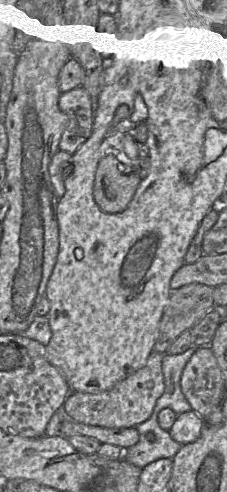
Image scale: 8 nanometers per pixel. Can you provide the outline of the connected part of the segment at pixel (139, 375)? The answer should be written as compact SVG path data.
M153 351L144 367L109 390L100 393L71 391L63 404L67 418L78 423L105 428L130 428L145 422L152 415L157 400L165 391L163 357L164 353Z

